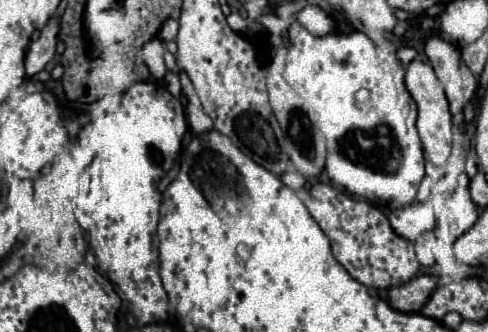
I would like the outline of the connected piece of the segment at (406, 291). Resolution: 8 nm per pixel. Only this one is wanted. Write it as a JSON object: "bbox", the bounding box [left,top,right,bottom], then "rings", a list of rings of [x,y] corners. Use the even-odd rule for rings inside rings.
{"bbox":[389,276,437,312],"rings":[[[417,276],[407,284],[395,286],[389,290],[389,306],[397,312],[419,312],[423,304],[429,300],[433,288],[437,286],[437,278],[433,276]]]}

